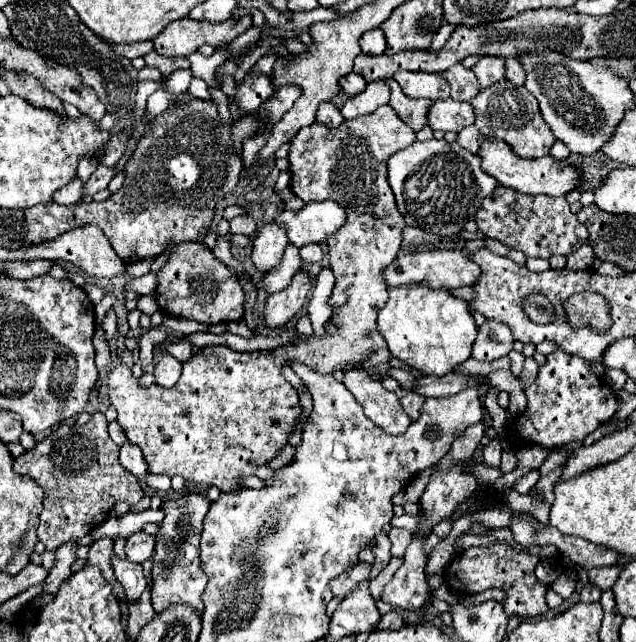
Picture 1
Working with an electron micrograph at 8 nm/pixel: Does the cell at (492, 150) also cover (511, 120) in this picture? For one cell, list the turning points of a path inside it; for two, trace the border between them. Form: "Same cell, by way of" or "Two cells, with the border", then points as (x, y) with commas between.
Two cells, with the border (483, 139), (501, 140), (501, 143), (506, 143), (509, 149), (512, 149), (513, 155), (519, 156), (521, 159), (540, 159), (550, 155)

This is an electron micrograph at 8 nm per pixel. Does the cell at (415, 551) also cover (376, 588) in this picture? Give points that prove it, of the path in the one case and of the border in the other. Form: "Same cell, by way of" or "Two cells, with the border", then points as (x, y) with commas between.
Two cells, with the border (380, 600), (384, 586), (392, 580), (396, 570), (402, 566), (402, 559)

